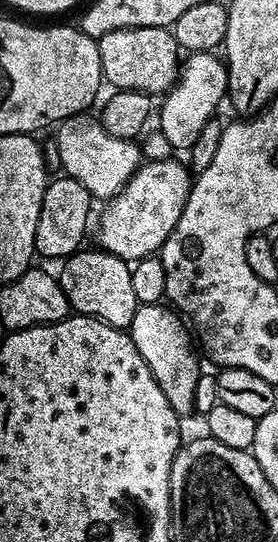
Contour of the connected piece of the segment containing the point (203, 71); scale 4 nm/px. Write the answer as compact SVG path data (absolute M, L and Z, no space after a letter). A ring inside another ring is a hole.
M193 51L191 54L187 56L180 64L180 76L176 79L176 83L170 90L166 92L163 96L162 102L164 104L159 104L158 113L160 109L160 127L158 127L159 134L164 135L166 137L166 141L170 141L172 143L173 148L177 152L184 151L187 152L194 145L194 141L198 141L198 133L202 133L202 129L206 129L206 125L208 122L214 118L217 114L216 106L219 105L220 102L225 102L226 96L228 94L228 65L227 62L219 54L213 53L211 51Z

